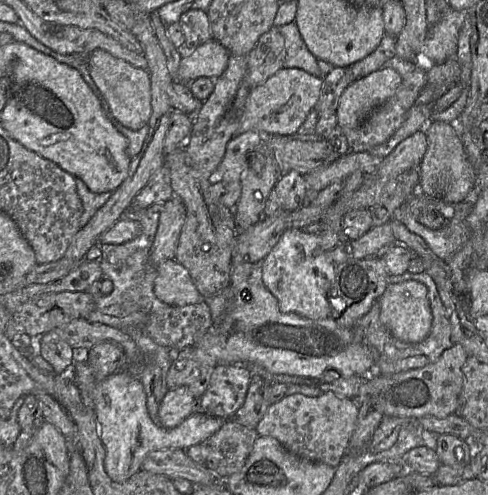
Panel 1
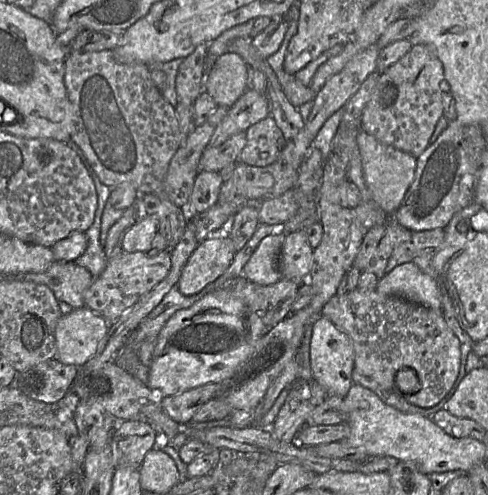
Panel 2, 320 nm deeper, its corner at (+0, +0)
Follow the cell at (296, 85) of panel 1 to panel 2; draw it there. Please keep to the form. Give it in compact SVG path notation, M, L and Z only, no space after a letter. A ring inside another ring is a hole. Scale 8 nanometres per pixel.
M239 132L221 145L206 147L199 160L199 171L219 172L227 166L239 162L239 155L246 144L246 133Z

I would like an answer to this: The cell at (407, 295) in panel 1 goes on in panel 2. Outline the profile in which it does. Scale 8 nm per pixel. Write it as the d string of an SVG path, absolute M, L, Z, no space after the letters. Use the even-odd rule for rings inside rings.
M412 262L401 264L384 275L375 291L381 295L400 296L426 308L442 311L438 282Z

